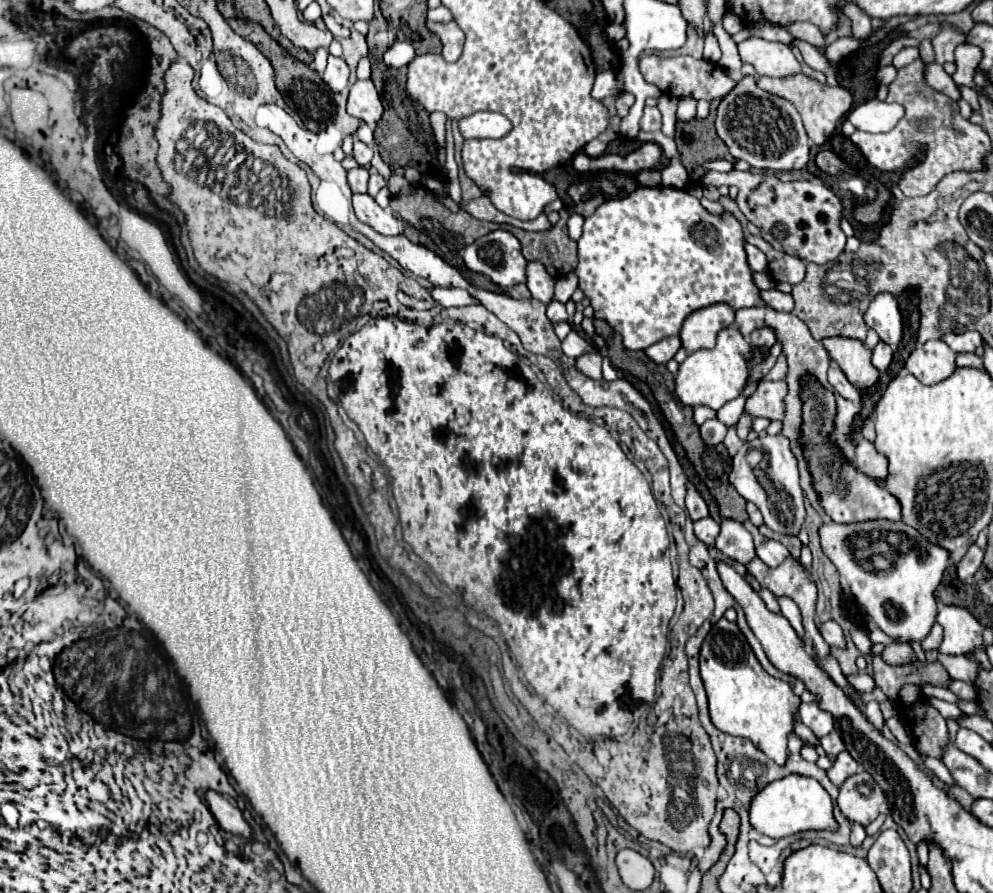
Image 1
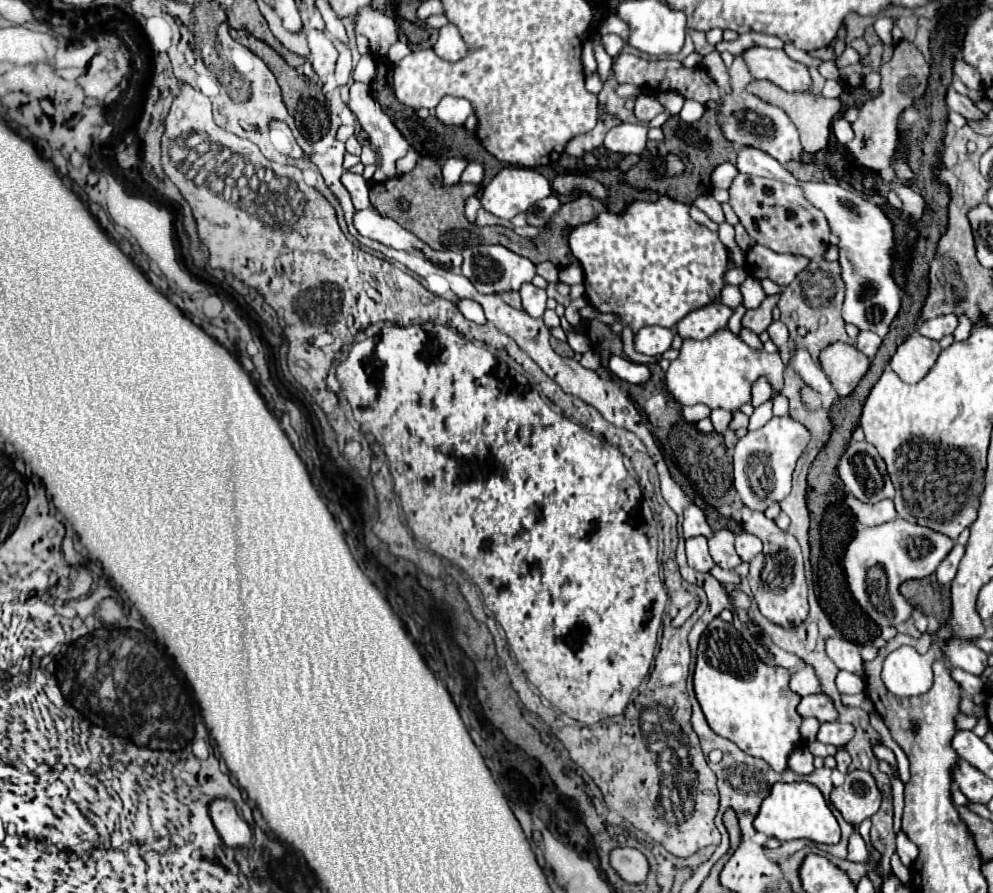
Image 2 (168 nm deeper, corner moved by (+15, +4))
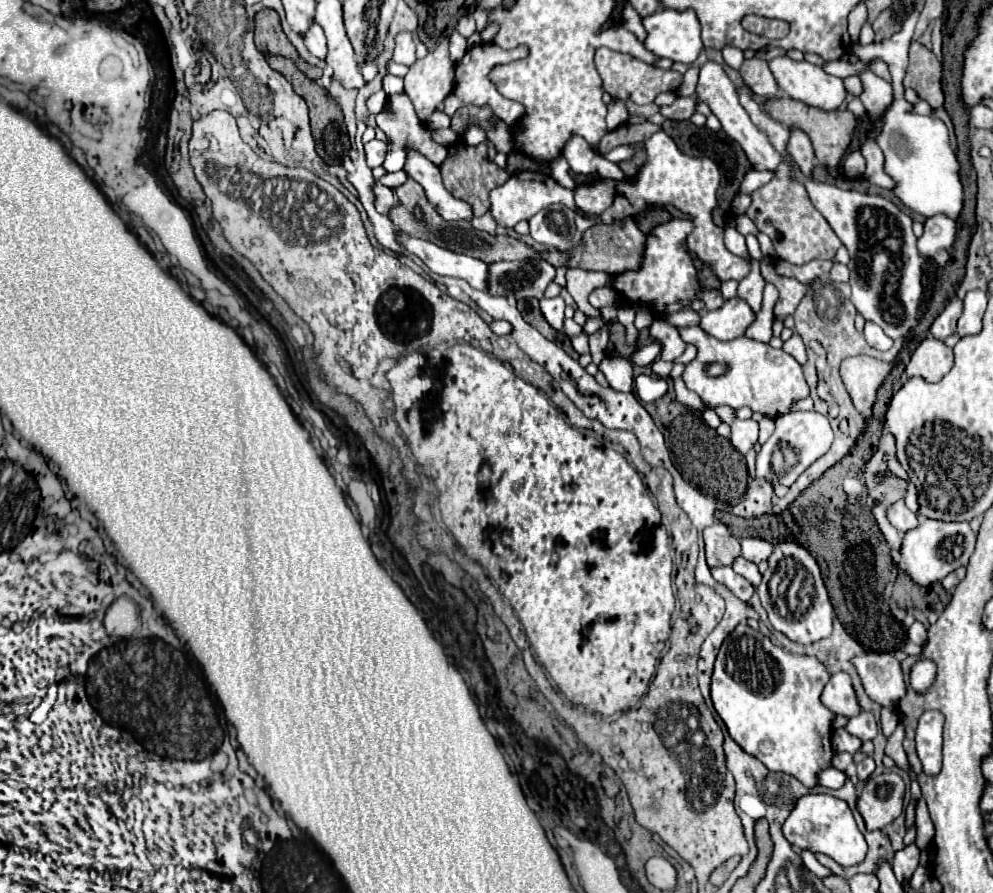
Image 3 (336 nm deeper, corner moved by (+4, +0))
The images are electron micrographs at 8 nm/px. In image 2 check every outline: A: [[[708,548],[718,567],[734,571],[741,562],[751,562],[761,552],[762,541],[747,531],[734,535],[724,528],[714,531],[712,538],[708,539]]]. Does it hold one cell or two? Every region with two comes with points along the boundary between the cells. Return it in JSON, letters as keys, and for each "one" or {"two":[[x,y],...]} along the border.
{"A":{"two":[[735,535],[733,539],[734,550],[742,561]]}}

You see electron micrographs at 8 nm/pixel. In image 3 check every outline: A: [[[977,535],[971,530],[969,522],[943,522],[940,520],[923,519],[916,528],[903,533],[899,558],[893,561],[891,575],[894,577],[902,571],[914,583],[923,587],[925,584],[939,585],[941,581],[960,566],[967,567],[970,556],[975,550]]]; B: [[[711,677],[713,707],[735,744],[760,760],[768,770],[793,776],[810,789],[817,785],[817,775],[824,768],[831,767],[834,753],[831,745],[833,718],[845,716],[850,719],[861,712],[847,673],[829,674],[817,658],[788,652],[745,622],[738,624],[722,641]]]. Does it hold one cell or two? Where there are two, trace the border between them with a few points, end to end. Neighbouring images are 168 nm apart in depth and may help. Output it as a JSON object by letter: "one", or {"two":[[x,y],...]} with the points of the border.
{"A":"one","B":{"two":[[831,674],[822,688],[819,700],[835,716]]}}

